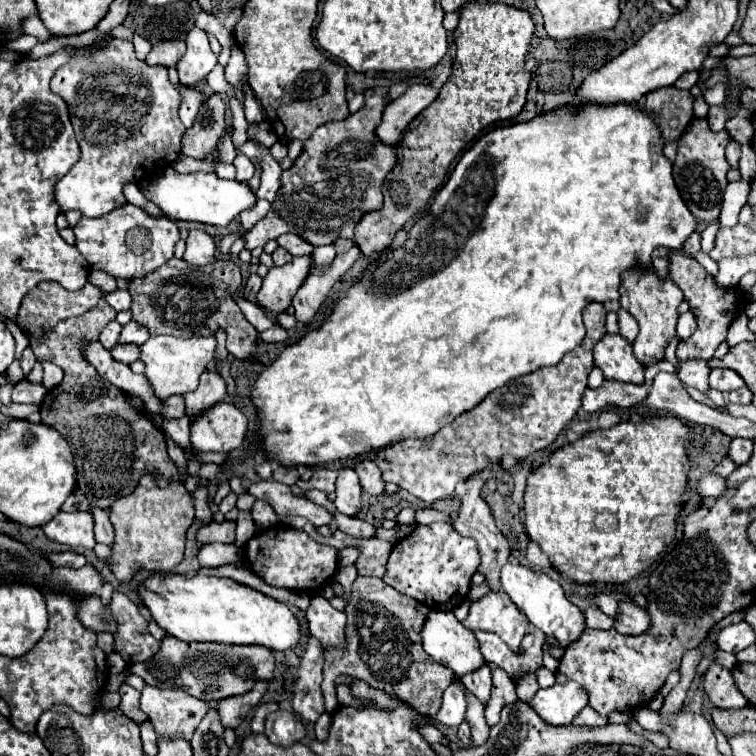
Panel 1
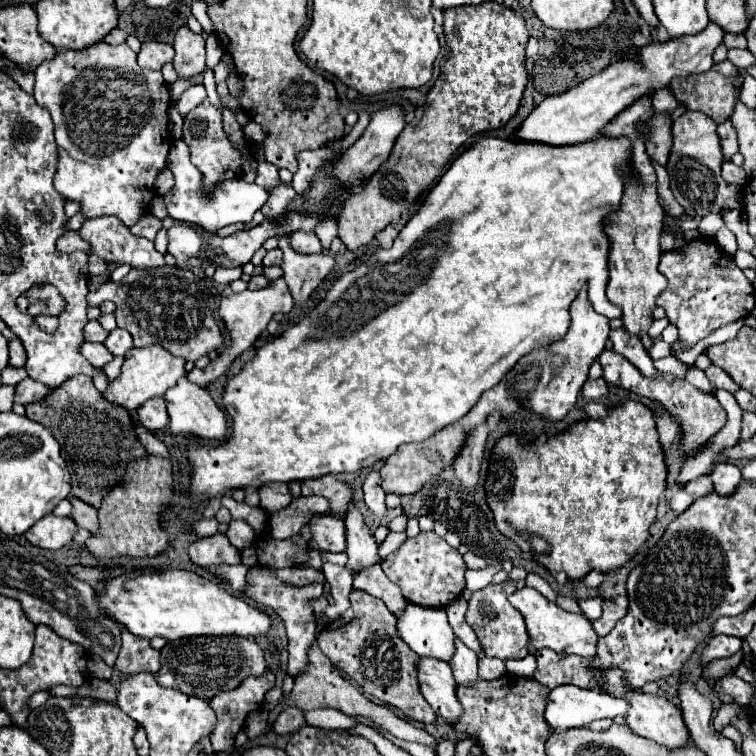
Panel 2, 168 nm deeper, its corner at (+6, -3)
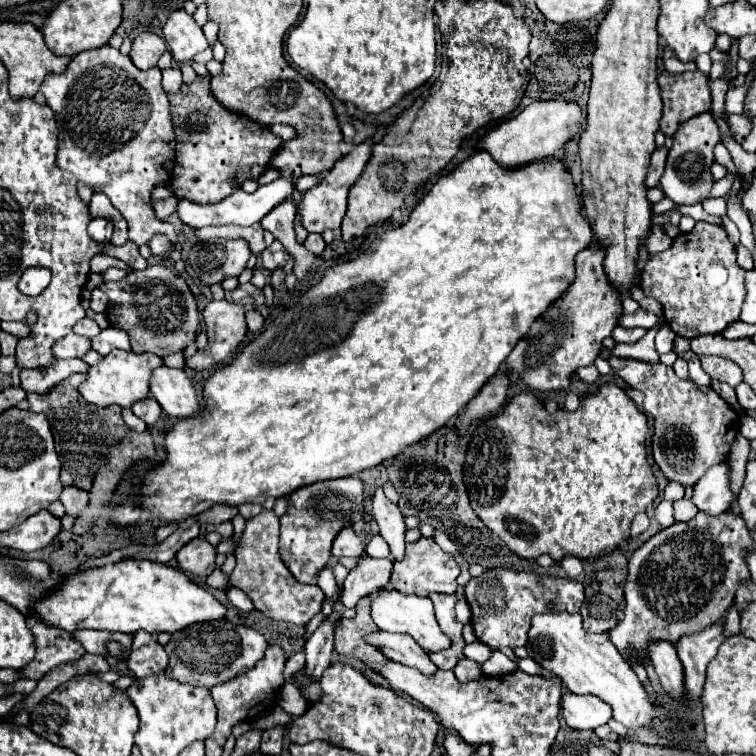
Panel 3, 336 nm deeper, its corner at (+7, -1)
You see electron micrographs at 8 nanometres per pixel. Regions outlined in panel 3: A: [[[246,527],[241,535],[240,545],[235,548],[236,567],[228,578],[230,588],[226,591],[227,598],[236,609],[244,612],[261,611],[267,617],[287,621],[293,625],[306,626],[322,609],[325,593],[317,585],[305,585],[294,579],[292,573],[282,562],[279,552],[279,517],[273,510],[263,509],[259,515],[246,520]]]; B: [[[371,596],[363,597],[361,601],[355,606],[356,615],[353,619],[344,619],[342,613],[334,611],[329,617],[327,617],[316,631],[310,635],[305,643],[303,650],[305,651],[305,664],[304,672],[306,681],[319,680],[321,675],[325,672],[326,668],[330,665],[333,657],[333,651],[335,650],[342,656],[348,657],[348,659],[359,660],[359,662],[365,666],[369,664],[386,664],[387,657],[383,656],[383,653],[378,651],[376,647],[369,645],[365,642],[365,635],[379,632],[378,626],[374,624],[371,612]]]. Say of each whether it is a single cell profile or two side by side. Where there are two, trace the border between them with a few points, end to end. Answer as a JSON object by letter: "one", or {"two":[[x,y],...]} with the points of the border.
{"A":{"two":[[230,586],[239,588],[249,598],[255,609]]},"B":{"two":[[342,617],[333,632],[333,647],[335,649]]}}

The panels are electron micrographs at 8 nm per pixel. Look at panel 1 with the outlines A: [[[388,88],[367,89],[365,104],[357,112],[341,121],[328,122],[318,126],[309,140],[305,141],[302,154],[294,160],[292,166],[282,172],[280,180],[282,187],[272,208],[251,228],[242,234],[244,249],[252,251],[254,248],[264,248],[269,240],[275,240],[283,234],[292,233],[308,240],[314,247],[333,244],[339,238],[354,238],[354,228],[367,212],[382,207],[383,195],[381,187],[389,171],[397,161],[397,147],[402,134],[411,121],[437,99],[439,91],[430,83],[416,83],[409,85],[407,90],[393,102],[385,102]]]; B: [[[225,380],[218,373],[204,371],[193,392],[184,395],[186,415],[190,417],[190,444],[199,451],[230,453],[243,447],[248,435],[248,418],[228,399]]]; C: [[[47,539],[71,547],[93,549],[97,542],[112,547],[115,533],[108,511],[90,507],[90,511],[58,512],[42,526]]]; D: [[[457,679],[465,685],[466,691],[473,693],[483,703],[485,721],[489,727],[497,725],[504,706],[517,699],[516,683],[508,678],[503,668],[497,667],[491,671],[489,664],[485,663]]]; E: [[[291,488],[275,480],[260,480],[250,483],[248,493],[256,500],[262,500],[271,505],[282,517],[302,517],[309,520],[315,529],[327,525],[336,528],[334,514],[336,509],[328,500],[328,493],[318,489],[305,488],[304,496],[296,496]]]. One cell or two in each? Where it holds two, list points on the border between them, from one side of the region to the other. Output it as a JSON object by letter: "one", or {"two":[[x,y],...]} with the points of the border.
{"A":{"two":[[388,103],[382,110],[380,121],[375,126],[375,134],[383,143],[396,148]]},"B":{"two":[[227,399],[217,401],[190,417]]},"C":{"two":[[90,511],[89,514],[93,518],[92,531],[96,542]]},"D":{"two":[[492,671],[490,697],[483,704]]},"E":{"two":[[304,497],[323,505],[333,514]]}}

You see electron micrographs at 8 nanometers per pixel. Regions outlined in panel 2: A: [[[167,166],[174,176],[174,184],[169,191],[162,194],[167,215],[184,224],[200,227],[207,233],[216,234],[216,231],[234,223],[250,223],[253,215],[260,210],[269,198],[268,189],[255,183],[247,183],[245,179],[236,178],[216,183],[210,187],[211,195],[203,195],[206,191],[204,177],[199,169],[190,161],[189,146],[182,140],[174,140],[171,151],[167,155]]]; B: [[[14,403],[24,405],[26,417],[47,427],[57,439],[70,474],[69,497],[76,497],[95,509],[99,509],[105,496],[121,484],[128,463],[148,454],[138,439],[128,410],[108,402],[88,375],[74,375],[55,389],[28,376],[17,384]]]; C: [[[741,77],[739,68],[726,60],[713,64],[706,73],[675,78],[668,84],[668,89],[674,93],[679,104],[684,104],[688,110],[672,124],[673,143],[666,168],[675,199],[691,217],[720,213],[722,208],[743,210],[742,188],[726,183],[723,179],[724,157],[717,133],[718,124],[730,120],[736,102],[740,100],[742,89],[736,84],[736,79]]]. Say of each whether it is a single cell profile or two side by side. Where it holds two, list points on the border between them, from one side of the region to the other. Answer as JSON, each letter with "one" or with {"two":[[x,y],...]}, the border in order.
{"A":"one","B":{"two":[[52,389],[49,394],[40,400],[25,406]]},"C":{"two":[[688,110],[698,110],[709,116],[717,124]]}}

